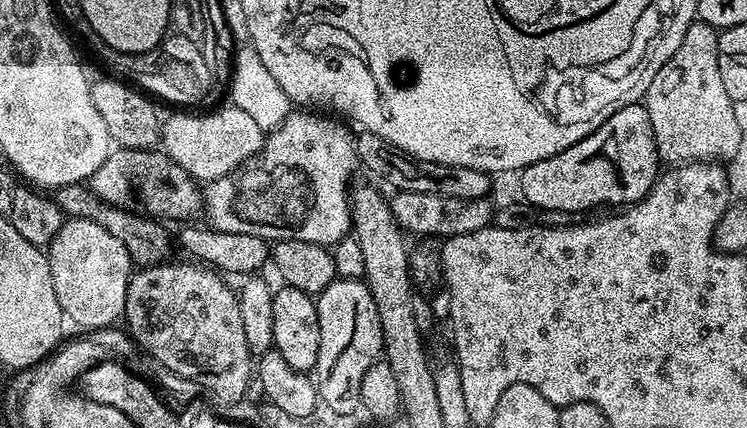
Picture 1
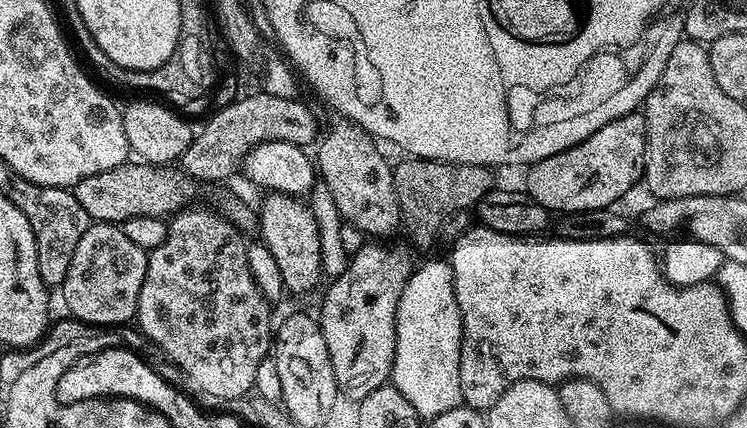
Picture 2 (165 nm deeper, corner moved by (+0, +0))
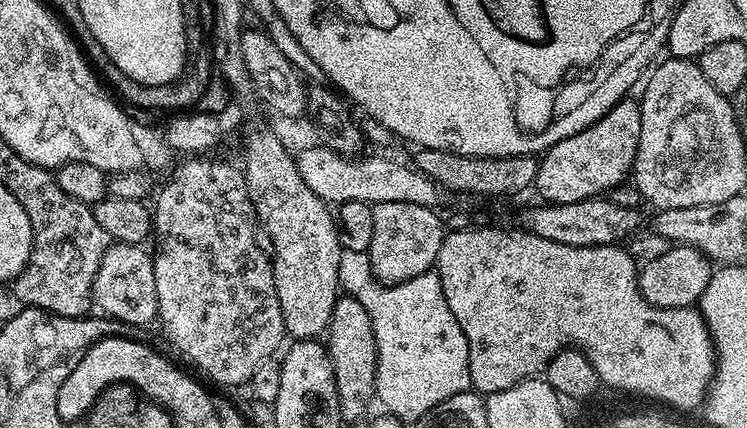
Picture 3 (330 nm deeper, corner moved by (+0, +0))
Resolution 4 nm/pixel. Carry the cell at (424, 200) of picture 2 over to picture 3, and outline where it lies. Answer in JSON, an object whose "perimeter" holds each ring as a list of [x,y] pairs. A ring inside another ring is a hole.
{"perimeter":[[[419,149],[415,167],[451,193],[476,194],[478,196],[510,196],[530,188],[536,180],[539,161],[533,156],[468,156],[450,151]]]}

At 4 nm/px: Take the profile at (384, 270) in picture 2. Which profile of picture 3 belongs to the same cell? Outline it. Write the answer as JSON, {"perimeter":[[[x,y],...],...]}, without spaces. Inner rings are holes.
{"perimeter":[[[382,202],[372,205],[374,214],[374,234],[370,238],[367,256],[372,272],[382,284],[398,284],[413,276],[422,275],[435,265],[438,258],[438,250],[442,246],[446,235],[445,221],[439,211],[426,206],[414,206],[410,202]]]}

